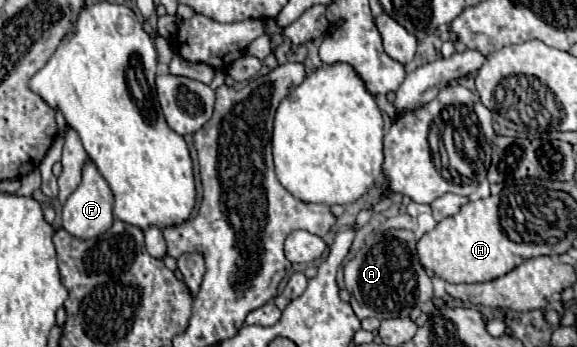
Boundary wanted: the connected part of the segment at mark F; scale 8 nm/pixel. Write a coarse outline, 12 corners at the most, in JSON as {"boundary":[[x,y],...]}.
{"boundary":[[94,163],[62,209],[76,239],[112,227],[112,191]]}

